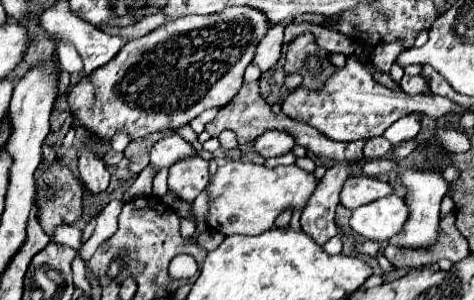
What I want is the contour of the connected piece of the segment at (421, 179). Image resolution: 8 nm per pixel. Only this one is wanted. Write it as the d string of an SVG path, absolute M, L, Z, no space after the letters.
M407 168L401 172L401 186L405 188L403 200L409 208L409 218L407 218L403 230L399 234L395 234L389 240L389 244L393 244L393 246L431 246L439 234L441 198L449 190L447 180L443 178L443 170L441 168L421 168L421 170Z

